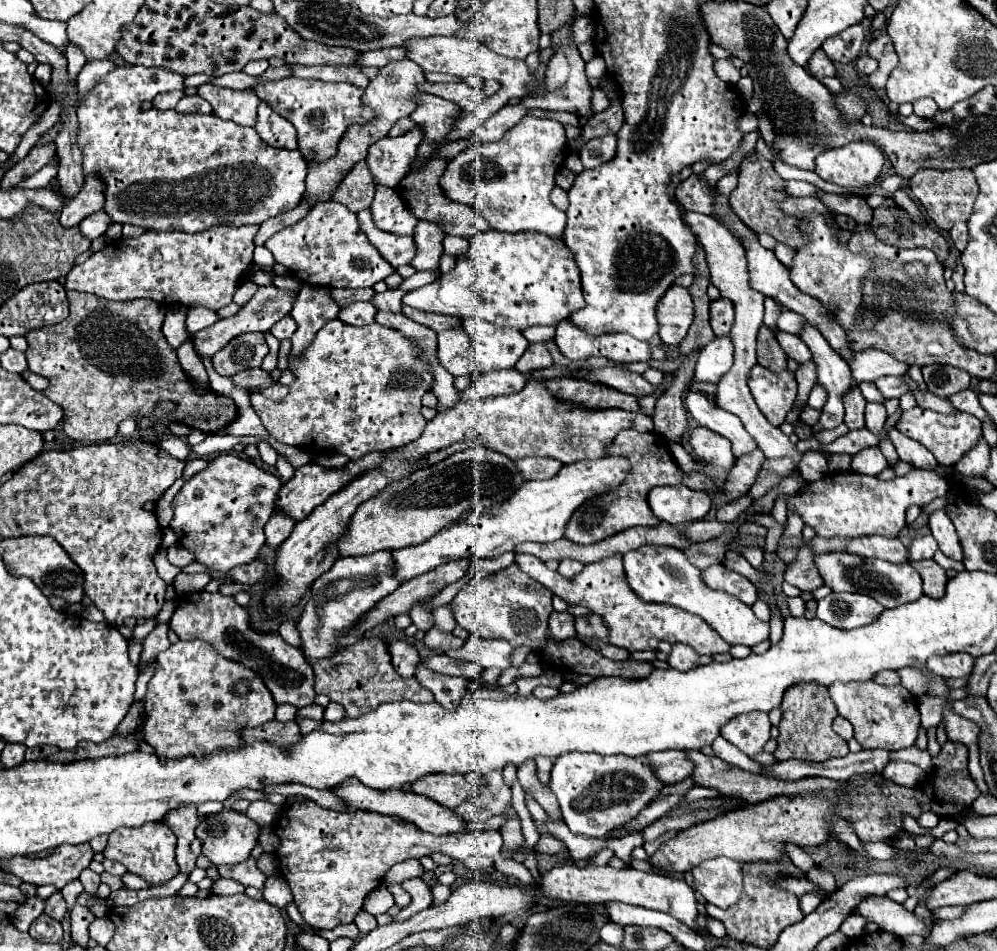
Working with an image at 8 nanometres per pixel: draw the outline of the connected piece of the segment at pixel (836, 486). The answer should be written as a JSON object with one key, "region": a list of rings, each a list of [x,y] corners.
{"region":[[[914,469],[908,475],[896,477],[894,481],[882,481],[878,477],[860,473],[834,473],[820,481],[808,483],[798,493],[786,497],[788,511],[802,517],[804,525],[812,527],[818,537],[862,537],[862,535],[886,535],[896,537],[904,527],[904,513],[910,505],[924,507],[932,499],[948,493],[946,479],[934,471]]]}

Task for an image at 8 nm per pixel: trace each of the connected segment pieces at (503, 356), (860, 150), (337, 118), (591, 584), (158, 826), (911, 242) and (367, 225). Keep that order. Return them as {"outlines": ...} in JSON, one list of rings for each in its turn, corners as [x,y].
{"outlines":[[[[470,317],[462,320],[462,325],[470,335],[472,349],[476,351],[478,373],[512,369],[528,349],[528,341],[518,329],[502,329],[488,321]]],[[[854,141],[838,149],[828,149],[816,157],[816,173],[830,183],[844,187],[864,187],[876,181],[884,165],[884,153],[868,141]]],[[[286,77],[286,79],[282,79],[282,81],[278,81],[278,83],[266,83],[264,87],[260,87],[260,89],[264,89],[264,93],[256,93],[262,101],[266,101],[266,103],[270,103],[270,107],[274,107],[274,111],[278,111],[282,117],[286,117],[294,127],[296,127],[296,131],[298,131],[298,149],[304,153],[304,155],[308,155],[310,151],[314,151],[316,155],[320,155],[320,157],[306,157],[306,159],[328,159],[332,153],[334,153],[334,147],[338,145],[338,139],[342,137],[342,133],[350,127],[350,125],[354,125],[354,123],[366,123],[366,121],[370,121],[372,119],[372,109],[368,109],[368,107],[364,107],[364,103],[362,103],[362,95],[364,95],[364,89],[360,89],[360,87],[356,87],[356,85],[352,85],[352,83],[324,83],[324,81],[302,81],[302,79],[294,79],[294,77]]],[[[614,553],[610,557],[604,557],[596,563],[584,565],[584,569],[574,575],[572,579],[566,579],[558,571],[550,571],[546,565],[542,565],[540,559],[534,557],[520,557],[516,555],[516,563],[522,565],[526,573],[530,573],[532,579],[542,583],[546,589],[550,589],[554,595],[564,599],[568,605],[582,605],[588,607],[592,613],[606,619],[606,625],[610,627],[610,643],[624,647],[628,651],[644,651],[644,649],[656,649],[660,641],[668,643],[686,643],[694,647],[700,655],[716,655],[716,653],[728,653],[730,643],[722,641],[722,637],[698,615],[686,613],[678,607],[660,605],[660,603],[642,603],[630,587],[626,587],[626,577],[622,575],[622,555]]],[[[158,821],[158,823],[146,823],[142,827],[120,827],[118,831],[112,831],[108,837],[108,845],[104,849],[104,857],[122,863],[130,873],[140,875],[154,887],[164,885],[166,881],[178,875],[178,863],[174,851],[176,851],[176,835],[168,825]]],[[[900,207],[874,209],[874,219],[868,227],[872,227],[874,233],[888,245],[932,249],[942,263],[948,257],[946,239],[938,231],[912,221]]],[[[364,209],[358,213],[358,221],[360,221],[360,229],[366,233],[366,237],[370,239],[370,243],[382,253],[382,257],[396,269],[400,265],[406,265],[412,261],[412,257],[416,255],[416,245],[412,241],[412,237],[400,237],[394,233],[386,233],[380,231],[374,225],[374,219],[370,215],[370,209]]]]}

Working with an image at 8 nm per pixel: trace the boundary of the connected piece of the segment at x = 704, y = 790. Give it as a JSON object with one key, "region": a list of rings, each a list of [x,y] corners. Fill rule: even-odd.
{"region":[[[694,786],[691,788],[685,796],[686,802],[697,801],[699,799],[712,799],[719,796],[719,793],[715,789],[707,787]]]}

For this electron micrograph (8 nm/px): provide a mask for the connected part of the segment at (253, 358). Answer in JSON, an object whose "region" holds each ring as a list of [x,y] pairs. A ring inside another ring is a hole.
{"region":[[[244,333],[232,339],[226,347],[222,347],[214,357],[214,369],[228,377],[244,369],[260,367],[262,359],[268,355],[268,345],[264,333]]]}

